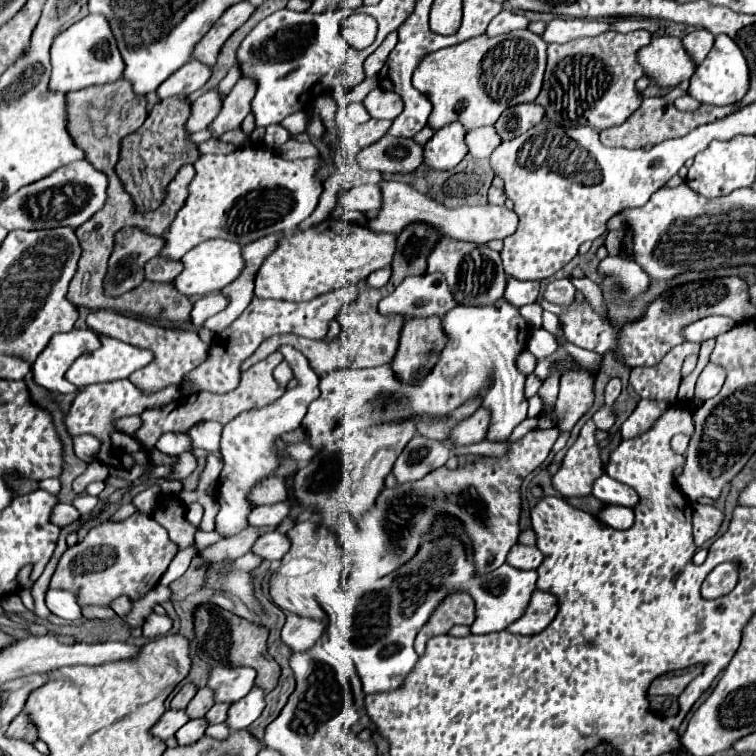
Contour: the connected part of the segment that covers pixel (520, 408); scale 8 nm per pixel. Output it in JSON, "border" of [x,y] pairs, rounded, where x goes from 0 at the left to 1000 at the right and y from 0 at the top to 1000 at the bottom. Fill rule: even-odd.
{"border":[[[668,394],[644,405],[604,405],[586,421],[586,429],[594,442],[591,460],[570,495],[549,511],[528,508],[515,481],[483,489],[454,487],[422,500],[425,521],[407,537],[399,561],[405,563],[411,587],[435,598],[430,610],[437,611],[438,631],[443,630],[443,616],[448,616],[448,603],[456,603],[459,593],[464,593],[464,579],[488,569],[491,561],[538,556],[538,550],[557,553],[560,548],[583,553],[631,521],[639,524],[639,537],[649,542],[647,585],[668,582],[679,566],[697,553],[697,529],[692,524],[694,497],[681,487],[681,474],[697,458],[700,431],[687,415],[687,407]],[[649,497],[655,497],[652,511],[647,511]],[[444,582],[451,587],[447,597]]]}

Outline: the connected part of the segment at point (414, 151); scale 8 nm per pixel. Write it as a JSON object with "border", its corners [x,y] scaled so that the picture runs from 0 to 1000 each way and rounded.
{"border":[[[509,177],[496,190],[480,196],[472,204],[472,214],[483,225],[538,230],[560,214],[560,193],[544,183],[522,183]]]}

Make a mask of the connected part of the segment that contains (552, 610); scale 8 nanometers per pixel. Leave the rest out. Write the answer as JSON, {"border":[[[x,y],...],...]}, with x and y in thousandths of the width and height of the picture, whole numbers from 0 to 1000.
{"border":[[[708,780],[702,788],[702,799],[697,802],[697,810],[671,833],[679,839],[705,841],[710,836],[718,836],[718,831],[729,825],[729,820],[737,815],[737,807],[739,807],[737,788],[718,780]]]}

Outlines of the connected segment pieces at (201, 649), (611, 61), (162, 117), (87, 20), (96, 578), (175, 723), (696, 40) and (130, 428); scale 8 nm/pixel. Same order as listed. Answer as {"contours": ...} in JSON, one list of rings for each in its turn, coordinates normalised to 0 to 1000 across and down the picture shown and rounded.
{"contours":[[[[269,799],[258,807],[258,839],[263,847],[261,868],[271,873],[276,881],[329,881],[340,889],[337,905],[348,915],[358,915],[366,907],[372,884],[369,878],[353,865],[353,833],[345,828],[337,828],[300,807],[292,807],[282,799]]],[[[803,40],[792,48],[761,50],[747,58],[726,58],[724,93],[710,138],[718,138],[724,156],[750,169],[782,167],[800,172],[824,164],[851,135],[840,108],[851,101],[851,87],[843,82],[843,69],[861,58],[858,42],[819,45]]],[[[226,127],[202,140],[202,148],[194,153],[192,164],[163,183],[160,206],[152,220],[165,251],[176,259],[181,278],[205,278],[221,259],[221,246],[231,235],[234,225],[242,217],[258,217],[263,204],[261,190],[250,185],[250,175],[245,169],[247,156],[253,153],[253,138],[245,127]]],[[[118,19],[73,48],[67,61],[67,87],[67,119],[75,122],[94,122],[115,114],[144,111],[157,106],[165,93],[165,82],[155,66],[149,42],[134,19]]],[[[176,680],[160,690],[136,688],[120,698],[107,717],[83,730],[65,778],[97,778],[97,783],[104,786],[107,802],[144,802],[147,794],[160,786],[184,794],[208,775],[231,733],[234,725],[226,720],[218,698],[202,685],[194,685],[194,680]]],[[[221,939],[213,952],[205,958],[202,963],[202,971],[210,974],[213,979],[221,979],[226,974],[231,974],[231,968],[250,955],[250,947],[245,939]]],[[[919,40],[903,50],[903,61],[909,61],[911,71],[919,77],[922,85],[930,82],[930,77],[940,69],[946,56],[946,48],[938,40]]],[[[163,550],[163,553],[152,556],[152,566],[157,571],[173,574],[173,571],[179,571],[179,566],[184,566],[184,550]]]]}

